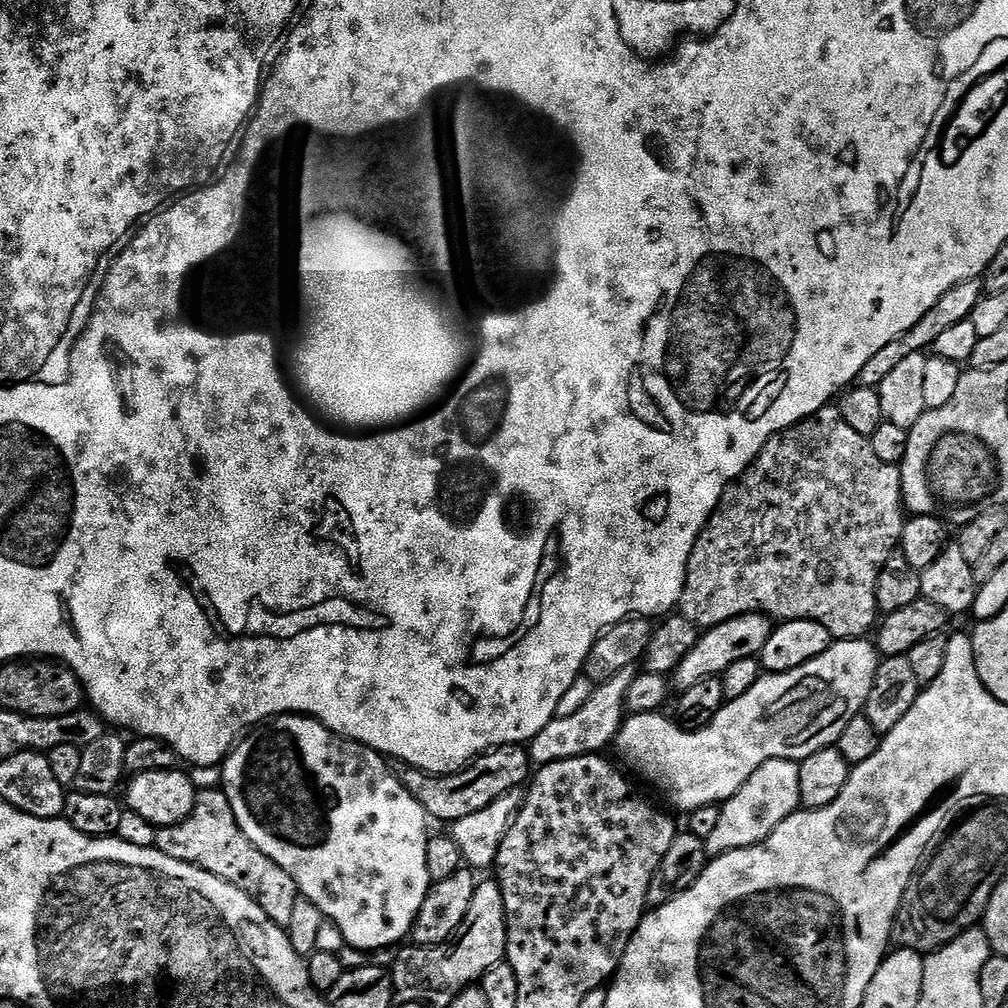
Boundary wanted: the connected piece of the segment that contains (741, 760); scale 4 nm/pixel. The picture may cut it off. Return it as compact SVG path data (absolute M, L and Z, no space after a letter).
M871 639L837 640L822 654L818 654L818 658L806 662L806 666L798 666L798 670L790 670L789 672L769 672L761 675L760 680L754 682L754 686L750 686L750 690L746 690L746 694L742 694L742 698L734 698L733 700L727 701L724 707L718 710L718 714L708 723L708 727L706 728L685 730L680 727L675 719L669 718L669 720L667 720L664 714L660 712L629 715L620 726L620 732L614 741L614 749L616 748L617 754L620 755L638 775L645 776L658 791L664 792L665 798L668 799L681 814L687 814L694 810L698 810L702 806L710 806L711 804L723 805L724 801L729 800L729 798L750 778L750 774L754 774L754 770L758 770L758 766L762 766L767 760L795 760L799 762L806 758L810 758L810 754L814 754L817 750L833 747L836 740L842 734L842 730L846 730L846 725L849 724L854 717L863 713L864 706L870 698L872 684L876 681L876 671L878 670L881 659L882 657L880 653L876 651L876 645Z

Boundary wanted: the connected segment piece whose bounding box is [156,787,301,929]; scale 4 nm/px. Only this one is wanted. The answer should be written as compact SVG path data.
M219 787L201 791L196 797L196 808L182 822L174 826L159 829L156 834L156 848L162 854L178 862L193 864L196 868L206 870L246 893L251 900L258 902L262 910L274 923L287 929L294 911L294 902L301 899L300 890L294 878L275 864L238 826L234 810Z

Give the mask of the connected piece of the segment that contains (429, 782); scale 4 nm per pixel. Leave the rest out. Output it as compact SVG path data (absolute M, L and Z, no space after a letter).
M507 744L501 748L476 757L467 768L451 772L449 776L433 776L423 772L421 768L410 766L404 760L392 760L392 773L414 794L414 798L428 811L433 821L451 822L458 818L466 818L469 814L478 814L478 810L486 810L490 802L502 798L502 794L523 789L529 783L534 772L534 765L529 749L519 744Z

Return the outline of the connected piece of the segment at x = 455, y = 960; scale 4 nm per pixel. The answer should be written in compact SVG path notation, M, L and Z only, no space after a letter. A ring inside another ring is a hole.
M492 878L481 879L477 883L470 910L466 910L462 926L458 926L455 938L447 944L439 948L404 947L396 952L396 961L390 969L395 1003L406 1006L415 1000L436 996L438 1003L450 1006L464 988L479 982L490 966L505 963L508 954L508 915L502 902L500 885Z

